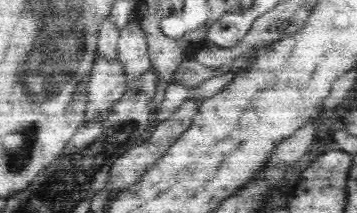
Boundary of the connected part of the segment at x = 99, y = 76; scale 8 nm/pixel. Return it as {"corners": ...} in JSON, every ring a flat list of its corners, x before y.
{"corners":[[96,55,90,69,88,79,76,87,76,93,87,97,84,121,97,121,99,117,105,117,109,109,125,95,128,90,127,76,118,57,107,60]]}

